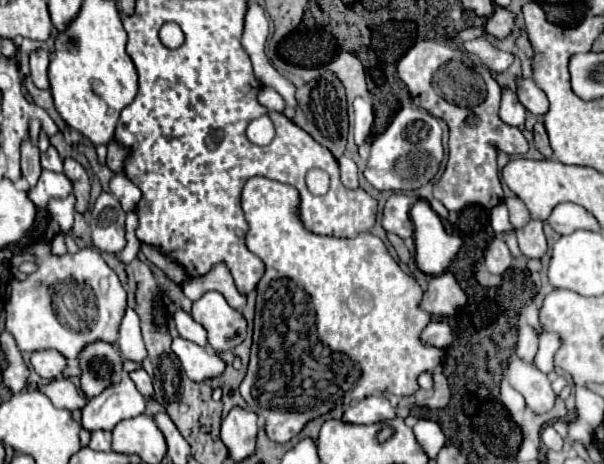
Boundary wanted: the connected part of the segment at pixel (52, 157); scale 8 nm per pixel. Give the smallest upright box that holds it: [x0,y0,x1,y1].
[41,146,63,172]

